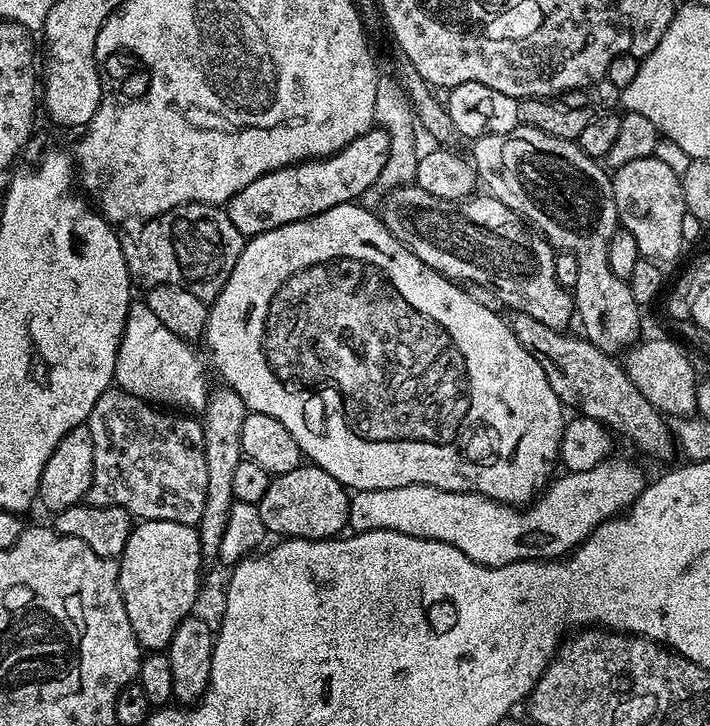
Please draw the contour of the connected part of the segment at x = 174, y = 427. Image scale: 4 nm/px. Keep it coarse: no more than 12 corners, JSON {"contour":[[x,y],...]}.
{"contour":[[115,386],[87,503],[199,525],[204,425]]}

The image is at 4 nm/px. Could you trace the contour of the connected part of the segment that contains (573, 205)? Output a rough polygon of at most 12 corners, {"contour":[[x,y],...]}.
{"contour":[[523,126],[471,141],[481,185],[574,254],[574,308],[628,350],[641,305],[610,270],[611,175]]}

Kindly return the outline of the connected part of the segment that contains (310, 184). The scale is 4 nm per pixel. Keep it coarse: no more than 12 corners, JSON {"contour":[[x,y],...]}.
{"contour":[[374,126],[332,156],[238,190],[245,238],[321,216],[376,188],[390,138]]}

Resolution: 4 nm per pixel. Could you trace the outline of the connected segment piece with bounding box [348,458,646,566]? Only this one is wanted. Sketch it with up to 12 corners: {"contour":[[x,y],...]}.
{"contour":[[609,458],[527,506],[434,486],[353,491],[353,533],[398,530],[479,564],[554,560],[646,477]]}

